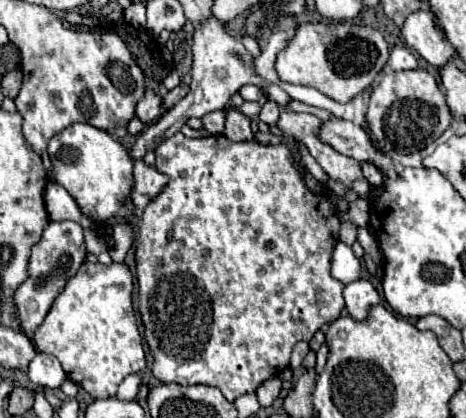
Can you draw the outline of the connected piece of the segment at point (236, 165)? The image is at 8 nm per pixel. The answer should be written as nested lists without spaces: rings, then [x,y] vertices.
[[[288,106],[280,110],[278,118],[278,128],[282,130],[282,140],[278,146],[272,144],[258,144],[256,140],[252,142],[232,142],[224,134],[212,134],[204,138],[186,138],[182,132],[176,132],[174,136],[166,138],[154,152],[156,152],[156,170],[166,174],[170,180],[168,184],[160,190],[160,194],[146,206],[142,222],[138,226],[138,236],[136,236],[136,274],[138,274],[138,288],[140,288],[140,314],[144,322],[144,338],[154,354],[154,366],[152,372],[160,382],[176,382],[182,386],[190,384],[208,384],[208,386],[218,386],[226,400],[234,402],[236,398],[256,392],[256,388],[266,382],[268,378],[280,376],[282,370],[290,364],[290,352],[296,342],[300,340],[310,340],[316,330],[320,330],[324,324],[332,324],[342,308],[344,308],[344,298],[342,290],[344,284],[340,280],[334,280],[330,276],[330,256],[336,246],[336,234],[340,232],[340,216],[336,210],[338,196],[332,196],[332,192],[316,194],[306,188],[302,174],[298,170],[298,162],[292,154],[292,146],[298,148],[300,144],[310,150],[310,154],[316,158],[316,162],[322,166],[322,170],[328,174],[332,180],[340,180],[348,190],[352,190],[354,180],[364,180],[362,174],[362,164],[350,156],[344,156],[336,152],[330,144],[324,144],[318,138],[318,130],[324,122],[312,114],[302,114],[294,112]]]

